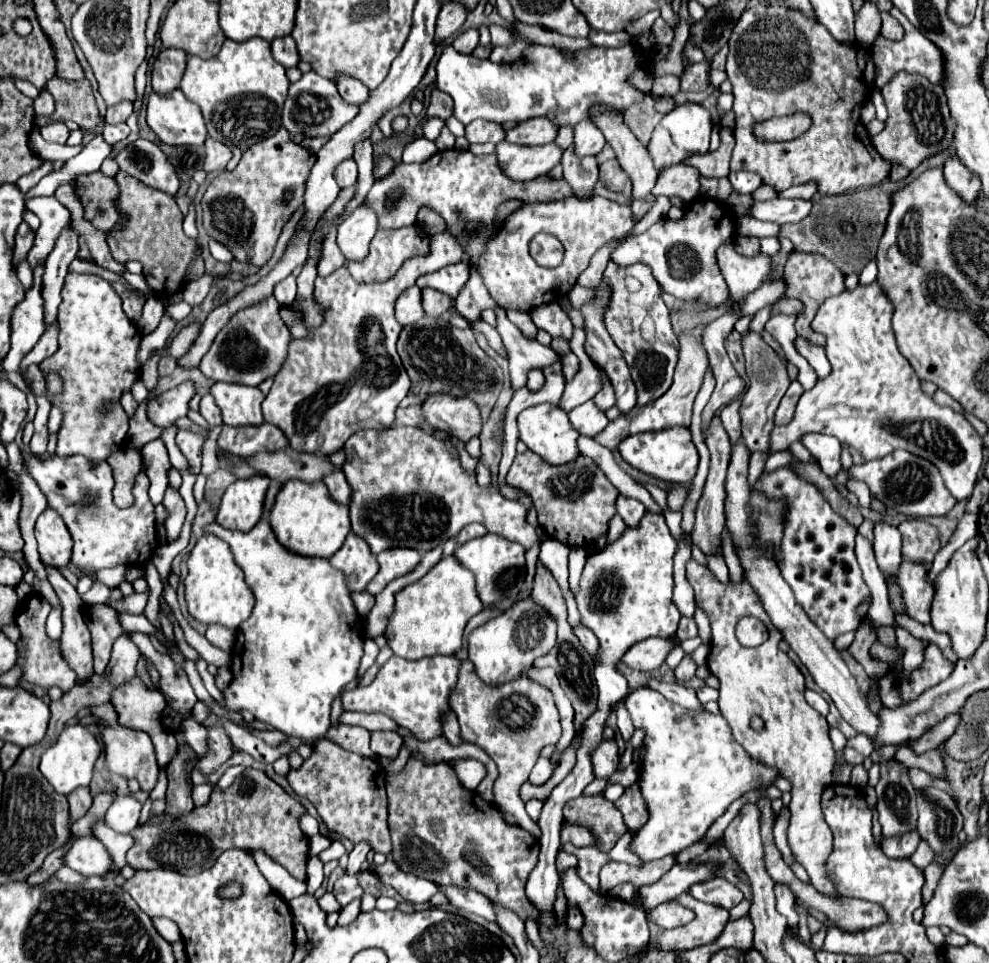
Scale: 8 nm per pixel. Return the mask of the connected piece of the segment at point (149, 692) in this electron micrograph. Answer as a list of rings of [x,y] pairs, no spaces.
[[[135,677],[133,681],[129,681],[129,683],[125,683],[123,687],[119,687],[119,689],[113,693],[111,701],[113,701],[113,705],[115,705],[115,711],[117,711],[117,715],[119,715],[119,723],[121,723],[121,725],[125,725],[125,727],[129,727],[129,729],[141,729],[141,731],[145,731],[145,733],[151,735],[153,745],[155,745],[155,751],[157,751],[157,763],[159,763],[161,767],[165,767],[165,765],[169,763],[169,759],[175,755],[175,751],[177,751],[177,741],[175,741],[173,731],[165,729],[163,723],[161,723],[161,713],[163,713],[163,709],[165,709],[165,705],[167,705],[167,703],[165,703],[165,697],[161,697],[159,691],[155,691],[155,689],[147,689],[147,687],[141,683],[141,679]]]

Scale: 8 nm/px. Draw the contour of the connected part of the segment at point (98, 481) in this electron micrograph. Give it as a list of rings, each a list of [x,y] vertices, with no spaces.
[[[21,451],[21,457],[23,457],[25,471],[35,479],[35,483],[39,485],[39,489],[47,497],[47,505],[51,509],[55,509],[63,517],[65,525],[69,527],[69,533],[75,541],[71,563],[77,569],[81,569],[81,571],[99,571],[103,567],[145,565],[145,563],[151,561],[151,557],[155,555],[155,549],[159,547],[159,537],[157,537],[157,529],[155,529],[153,505],[151,505],[149,495],[147,495],[149,479],[147,479],[143,469],[135,477],[135,485],[133,485],[135,503],[133,503],[133,507],[119,509],[113,503],[113,495],[111,495],[111,491],[113,491],[113,473],[111,473],[111,467],[109,467],[107,461],[89,463],[89,459],[85,459],[81,455],[73,455],[73,457],[37,457],[37,455],[25,453],[25,451]]]

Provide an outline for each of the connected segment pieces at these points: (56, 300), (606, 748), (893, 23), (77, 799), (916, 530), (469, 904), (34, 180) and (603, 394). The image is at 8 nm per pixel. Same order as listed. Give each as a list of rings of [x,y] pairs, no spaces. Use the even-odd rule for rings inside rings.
[[[69,221],[69,227],[61,231],[55,249],[49,253],[43,275],[43,299],[45,299],[45,325],[57,323],[57,307],[61,303],[61,287],[67,275],[69,263],[77,257],[77,231]]]
[[[603,741],[599,747],[595,747],[593,755],[591,755],[591,763],[593,763],[593,775],[597,779],[607,779],[609,775],[613,775],[617,771],[617,763],[619,763],[617,743]]]
[[[883,11],[883,25],[881,25],[879,35],[885,39],[891,39],[891,41],[903,39],[903,27],[899,25],[899,21],[895,17],[889,15],[889,11]]]
[[[77,787],[77,791],[67,795],[67,799],[69,799],[69,819],[71,819],[71,823],[81,819],[93,803],[93,799],[89,795],[89,787]]]
[[[907,519],[899,525],[903,535],[903,557],[909,561],[931,563],[939,551],[939,531],[935,525],[923,519]]]
[[[449,885],[439,887],[439,891],[449,899],[453,907],[459,907],[463,911],[471,911],[489,921],[495,921],[495,913],[489,899],[479,891],[473,891],[471,887],[449,887]]]
[[[41,165],[37,167],[37,169],[33,169],[31,173],[27,173],[27,175],[23,175],[19,181],[17,181],[17,187],[23,191],[23,193],[27,193],[29,189],[33,189],[41,179],[45,177],[45,171],[41,169]]]
[[[603,377],[603,387],[601,387],[601,391],[597,391],[597,395],[593,397],[593,401],[597,403],[597,407],[599,407],[601,411],[607,411],[609,407],[615,405],[613,385],[611,385],[611,381],[609,381],[607,377]]]

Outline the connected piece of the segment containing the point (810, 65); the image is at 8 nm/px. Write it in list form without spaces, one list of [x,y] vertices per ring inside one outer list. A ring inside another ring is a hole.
[[[757,5],[743,11],[731,33],[727,77],[735,95],[736,144],[730,161],[731,171],[759,173],[763,183],[771,185],[775,191],[813,181],[819,185],[819,193],[823,195],[843,195],[857,187],[877,185],[889,177],[891,163],[885,163],[885,159],[873,151],[869,131],[861,125],[861,107],[875,91],[875,63],[871,59],[871,49],[861,47],[859,43],[841,43],[833,39],[817,19],[809,19],[801,15],[801,11],[791,11],[791,7]],[[795,111],[807,111],[813,119],[813,125],[805,135],[791,139],[789,143],[763,143],[753,135],[755,123],[791,115]]]

